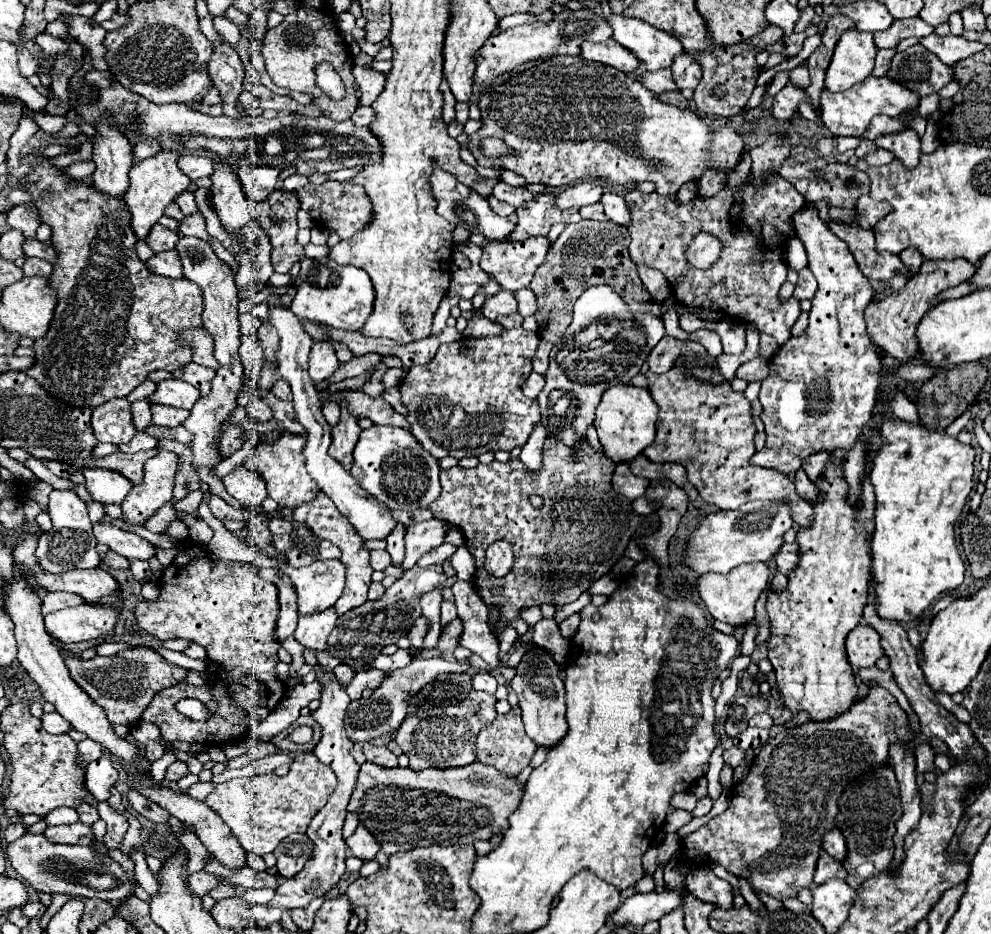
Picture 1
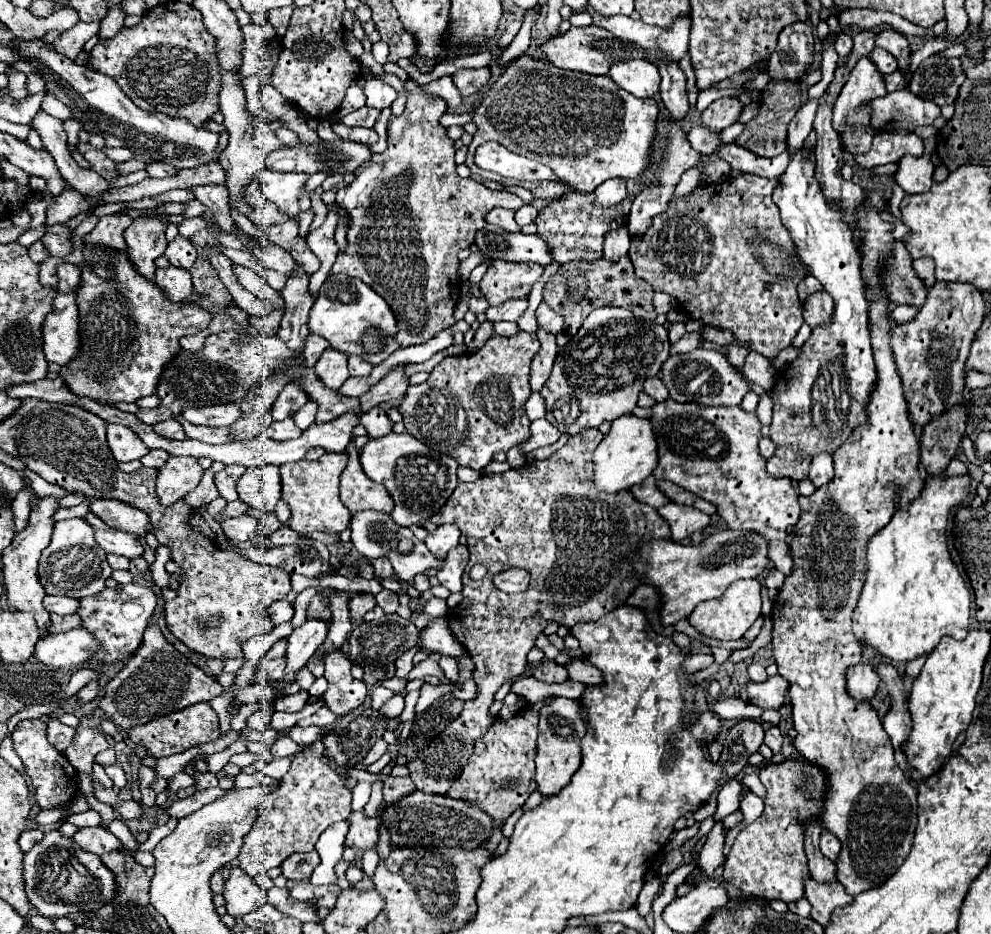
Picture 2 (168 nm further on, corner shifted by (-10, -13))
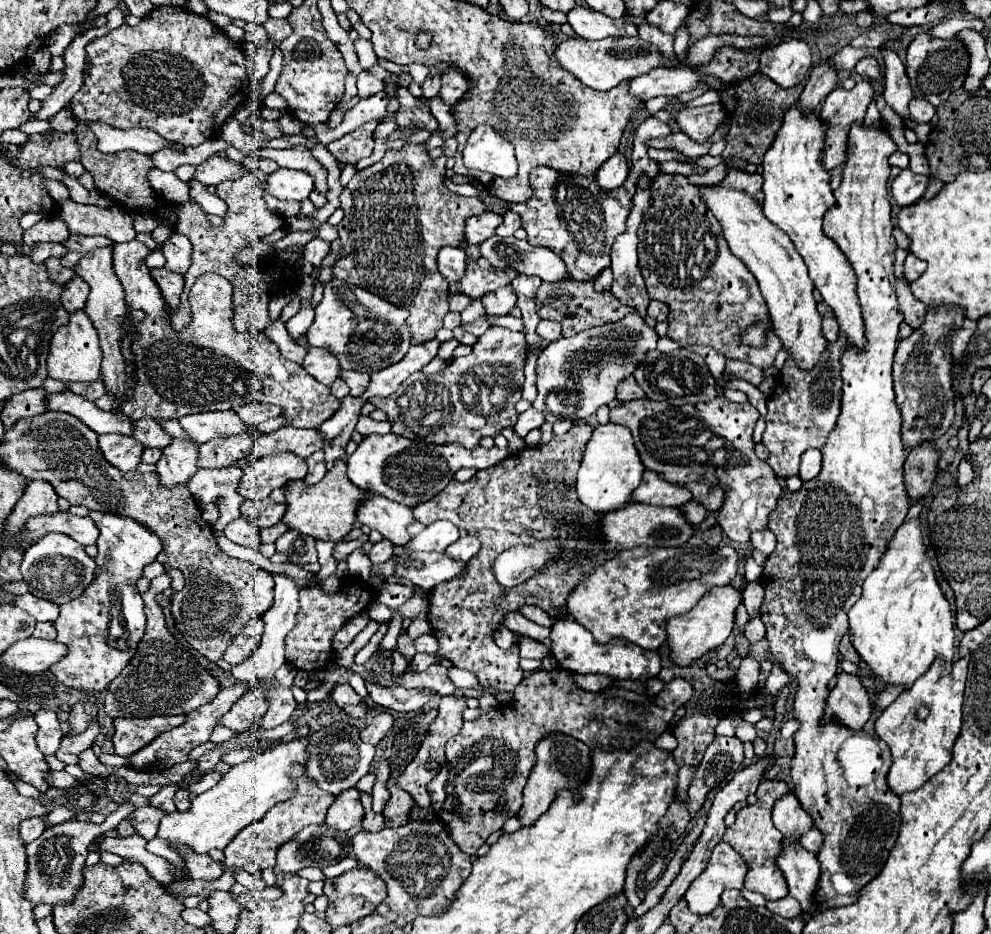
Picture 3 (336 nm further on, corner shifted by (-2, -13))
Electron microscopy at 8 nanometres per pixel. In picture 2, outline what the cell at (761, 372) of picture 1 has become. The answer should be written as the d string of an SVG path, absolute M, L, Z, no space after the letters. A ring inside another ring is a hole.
M702 347L692 353L684 353L678 359L668 357L662 365L662 381L676 401L694 401L700 405L740 405L742 397L750 391L750 383L742 373L730 365L730 361L718 351L706 351Z

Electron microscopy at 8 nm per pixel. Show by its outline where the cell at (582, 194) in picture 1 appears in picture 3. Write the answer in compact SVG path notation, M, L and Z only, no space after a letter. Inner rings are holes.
M618 151L614 153L596 173L598 183L602 189L616 189L620 187L628 177L628 159Z

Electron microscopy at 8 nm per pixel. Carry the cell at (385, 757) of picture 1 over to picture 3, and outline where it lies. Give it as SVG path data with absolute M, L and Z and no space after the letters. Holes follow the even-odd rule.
M388 781L388 791L390 791L390 799L382 811L384 819L386 819L386 827L402 827L410 821L410 809L414 805L412 797L398 789L396 781Z

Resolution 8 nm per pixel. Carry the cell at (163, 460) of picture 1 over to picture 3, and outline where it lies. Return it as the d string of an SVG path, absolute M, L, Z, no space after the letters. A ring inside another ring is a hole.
M172 437L170 445L162 449L162 457L158 459L158 477L162 485L174 487L184 485L198 471L198 445L190 439Z

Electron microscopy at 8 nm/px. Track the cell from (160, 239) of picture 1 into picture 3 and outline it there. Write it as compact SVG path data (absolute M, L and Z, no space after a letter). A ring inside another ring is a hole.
M174 233L166 245L162 247L162 253L166 257L166 269L184 275L192 263L192 243L188 237L182 237Z

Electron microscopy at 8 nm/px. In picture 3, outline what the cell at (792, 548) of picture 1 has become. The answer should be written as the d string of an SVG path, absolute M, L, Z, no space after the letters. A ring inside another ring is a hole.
M768 529L754 531L754 535L750 537L750 543L754 549L762 551L764 555L770 555L770 551L774 551L774 547L776 547L776 537Z

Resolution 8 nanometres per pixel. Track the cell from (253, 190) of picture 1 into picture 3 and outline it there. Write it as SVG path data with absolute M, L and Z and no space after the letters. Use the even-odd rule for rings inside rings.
M278 169L268 175L268 193L284 201L304 201L314 191L314 179L306 171Z

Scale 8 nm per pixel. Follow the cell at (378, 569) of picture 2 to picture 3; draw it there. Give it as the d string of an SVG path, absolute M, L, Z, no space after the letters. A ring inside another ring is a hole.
M382 539L382 541L374 543L374 547L372 547L372 551L370 551L368 557L370 557L372 563L384 563L384 561L388 561L392 557L392 543L388 539Z

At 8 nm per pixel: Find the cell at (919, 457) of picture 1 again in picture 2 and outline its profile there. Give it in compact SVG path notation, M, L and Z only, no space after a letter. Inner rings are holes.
M926 475L924 487L916 499L910 501L908 509L896 507L892 521L880 529L870 541L866 551L866 571L864 585L858 605L852 613L854 633L862 637L864 643L872 645L882 657L892 661L912 661L922 653L930 653L944 635L954 639L964 639L968 633L970 615L970 591L962 579L958 567L952 563L946 547L946 523L952 509L964 505L970 499L972 475Z

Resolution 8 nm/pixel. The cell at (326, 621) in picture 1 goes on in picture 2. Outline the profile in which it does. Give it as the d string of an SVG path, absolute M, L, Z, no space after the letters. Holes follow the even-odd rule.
M330 649L324 653L324 677L330 683L324 699L326 707L336 715L346 715L354 711L366 699L366 683L354 681L350 675L350 659L342 649Z

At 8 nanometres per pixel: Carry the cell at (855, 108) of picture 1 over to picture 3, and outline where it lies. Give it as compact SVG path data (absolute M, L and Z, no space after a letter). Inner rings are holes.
M914 99L914 101L910 101L910 113L912 113L914 121L918 121L918 123L930 123L930 119L936 113L936 107L930 105L928 101Z

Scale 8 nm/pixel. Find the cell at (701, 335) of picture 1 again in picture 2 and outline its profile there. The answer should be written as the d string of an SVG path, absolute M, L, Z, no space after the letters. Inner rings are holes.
M732 343L732 345L728 345L728 353L726 353L726 357L728 357L728 361L734 365L734 367L742 367L742 363L744 363L744 357L748 355L748 349L744 349L744 347L740 347L740 345L736 345L736 343Z

